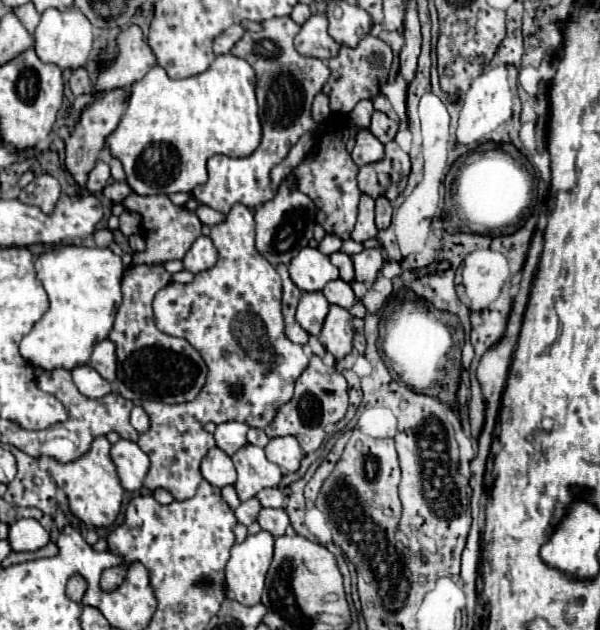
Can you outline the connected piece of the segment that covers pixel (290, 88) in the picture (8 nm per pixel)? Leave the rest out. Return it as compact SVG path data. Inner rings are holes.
M290 16L264 20L262 28L264 30L260 32L246 32L230 50L234 56L246 60L256 72L256 100L260 106L262 142L250 156L242 160L212 156L208 160L208 182L192 190L200 204L206 204L222 214L228 214L234 204L258 208L274 196L270 188L270 170L286 158L302 134L316 128L316 122L310 116L312 100L318 92L322 92L322 86L330 76L330 70L322 60L296 52L294 36L298 34L300 26Z

